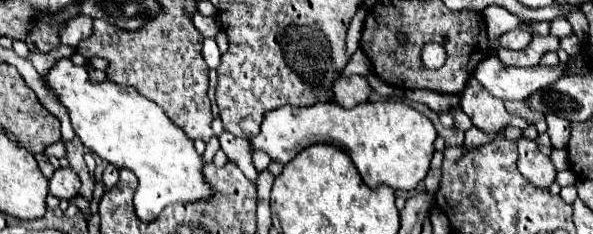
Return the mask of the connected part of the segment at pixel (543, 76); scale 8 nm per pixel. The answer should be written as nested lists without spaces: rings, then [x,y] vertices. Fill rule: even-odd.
[[[487,57],[477,65],[477,81],[499,99],[521,101],[567,75],[567,63],[555,67],[507,67],[497,57]]]

